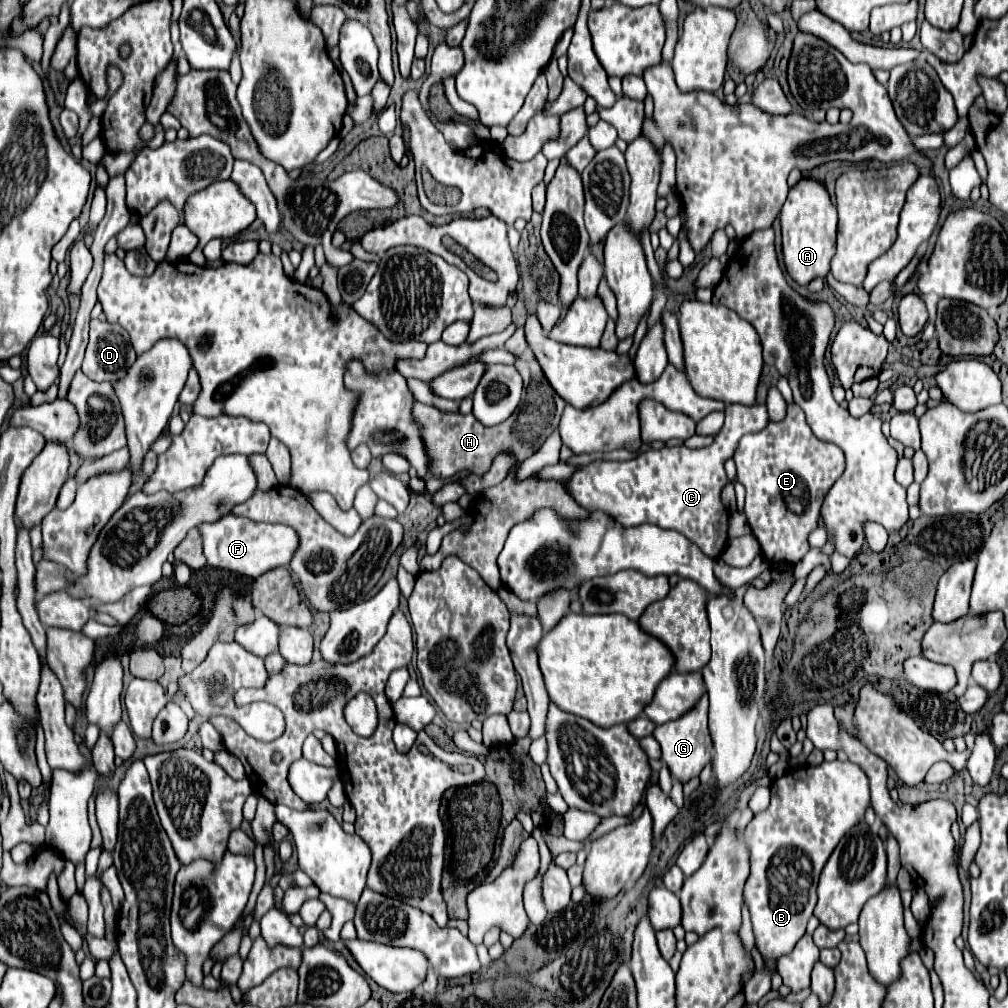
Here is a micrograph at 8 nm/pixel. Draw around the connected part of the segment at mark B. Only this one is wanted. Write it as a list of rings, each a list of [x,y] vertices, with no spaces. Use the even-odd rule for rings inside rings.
[[[824,761],[818,767],[796,767],[790,769],[786,775],[772,781],[772,801],[770,807],[758,813],[748,827],[744,829],[744,843],[750,851],[750,877],[744,887],[744,901],[750,907],[752,927],[756,945],[762,957],[782,957],[792,951],[792,947],[802,939],[806,933],[806,923],[812,917],[816,905],[816,885],[822,867],[826,865],[830,853],[844,837],[848,829],[852,829],[858,821],[864,819],[864,811],[870,805],[870,787],[866,773],[846,761]]]

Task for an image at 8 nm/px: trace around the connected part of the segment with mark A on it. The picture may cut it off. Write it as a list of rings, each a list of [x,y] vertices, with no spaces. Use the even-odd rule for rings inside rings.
[[[802,179],[790,189],[786,203],[780,209],[782,229],[782,255],[788,275],[798,285],[808,285],[816,277],[826,277],[830,271],[830,259],[836,253],[836,207],[830,201],[822,183]]]

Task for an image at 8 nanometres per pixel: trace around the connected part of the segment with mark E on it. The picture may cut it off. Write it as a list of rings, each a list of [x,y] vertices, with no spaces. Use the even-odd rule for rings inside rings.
[[[790,403],[782,421],[768,421],[764,431],[740,439],[734,461],[738,481],[746,487],[744,513],[766,559],[774,565],[798,563],[808,553],[808,533],[818,527],[824,495],[844,471],[844,453],[836,445],[820,441],[808,427],[804,411]]]

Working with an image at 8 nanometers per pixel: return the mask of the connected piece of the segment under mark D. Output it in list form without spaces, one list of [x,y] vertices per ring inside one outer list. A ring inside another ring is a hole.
[[[90,321],[90,339],[82,361],[82,371],[92,381],[122,379],[126,369],[134,363],[136,353],[128,333],[114,323]]]

